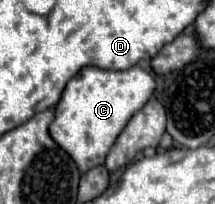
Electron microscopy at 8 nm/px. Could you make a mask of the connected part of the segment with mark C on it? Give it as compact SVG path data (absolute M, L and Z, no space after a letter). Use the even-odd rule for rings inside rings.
M87 66L67 82L63 96L55 106L55 120L49 126L49 134L85 174L87 170L105 162L115 138L121 134L129 118L147 104L153 92L153 76L139 66L121 72Z

